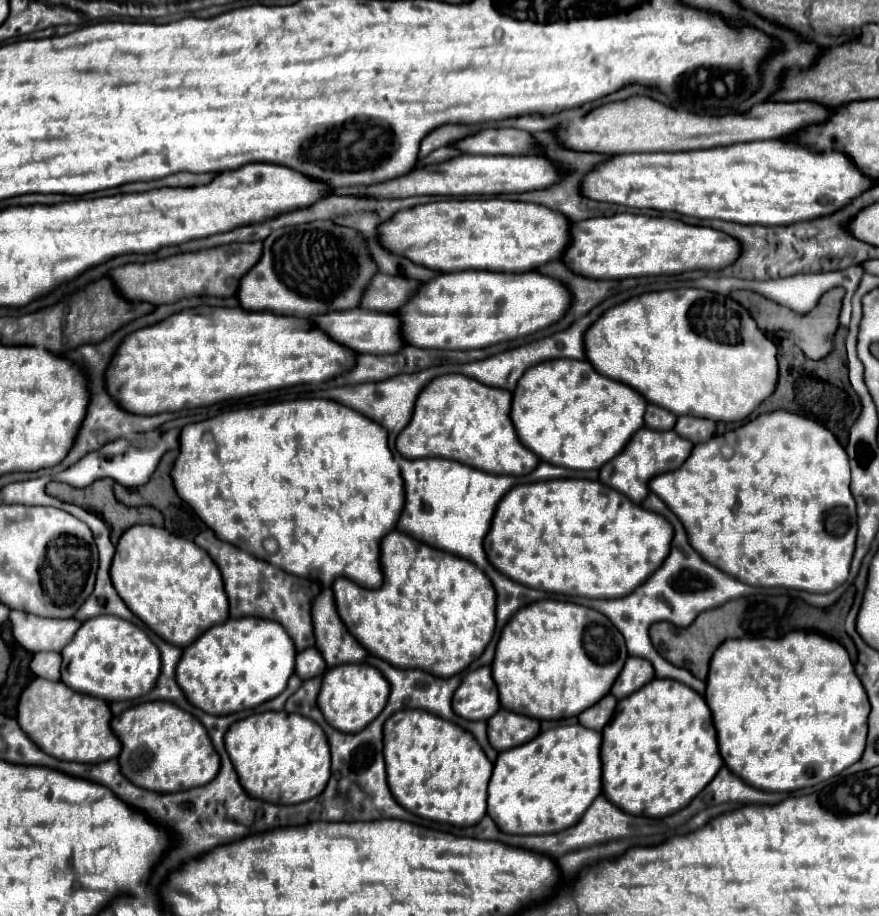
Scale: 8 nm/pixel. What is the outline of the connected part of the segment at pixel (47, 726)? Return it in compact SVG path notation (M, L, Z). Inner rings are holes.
M34 678L18 702L18 724L28 734L28 738L46 754L62 760L90 764L116 758L122 746L120 740L114 738L110 720L112 710L102 698L74 692L64 682L50 682L44 678Z

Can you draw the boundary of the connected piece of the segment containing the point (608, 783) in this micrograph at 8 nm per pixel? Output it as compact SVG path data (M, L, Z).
M654 678L642 690L622 698L612 722L602 730L602 738L602 792L628 814L660 818L678 812L688 806L724 766L706 700L690 686L668 678Z

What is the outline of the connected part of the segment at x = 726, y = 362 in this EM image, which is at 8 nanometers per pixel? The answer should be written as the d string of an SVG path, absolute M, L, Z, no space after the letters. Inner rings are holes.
M698 288L650 292L650 294L642 294L642 296L630 298L628 302L624 302L620 306L614 306L606 314L602 314L600 322L594 322L594 326L590 326L590 330L586 332L586 358L592 362L592 366L596 366L596 370L600 374L606 374L608 378L626 382L628 386L632 386L634 390L644 394L650 404L662 406L662 408L674 412L676 416L694 414L698 418L724 420L724 422L736 422L736 420L746 418L754 408L758 408L774 392L774 388L778 384L778 358L776 356L778 356L776 344L766 338L766 334L758 328L758 324L752 318L752 314L742 304L738 304L730 296L722 296L722 294L714 294L714 292L698 290Z

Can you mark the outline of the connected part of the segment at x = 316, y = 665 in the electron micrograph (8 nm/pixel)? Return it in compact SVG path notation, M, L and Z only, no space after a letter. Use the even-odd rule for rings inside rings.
M316 648L298 652L298 658L296 658L296 674L298 674L302 680L322 676L322 674L326 672L326 668L328 668L328 666L326 666L326 662L322 660L322 654L320 654Z

